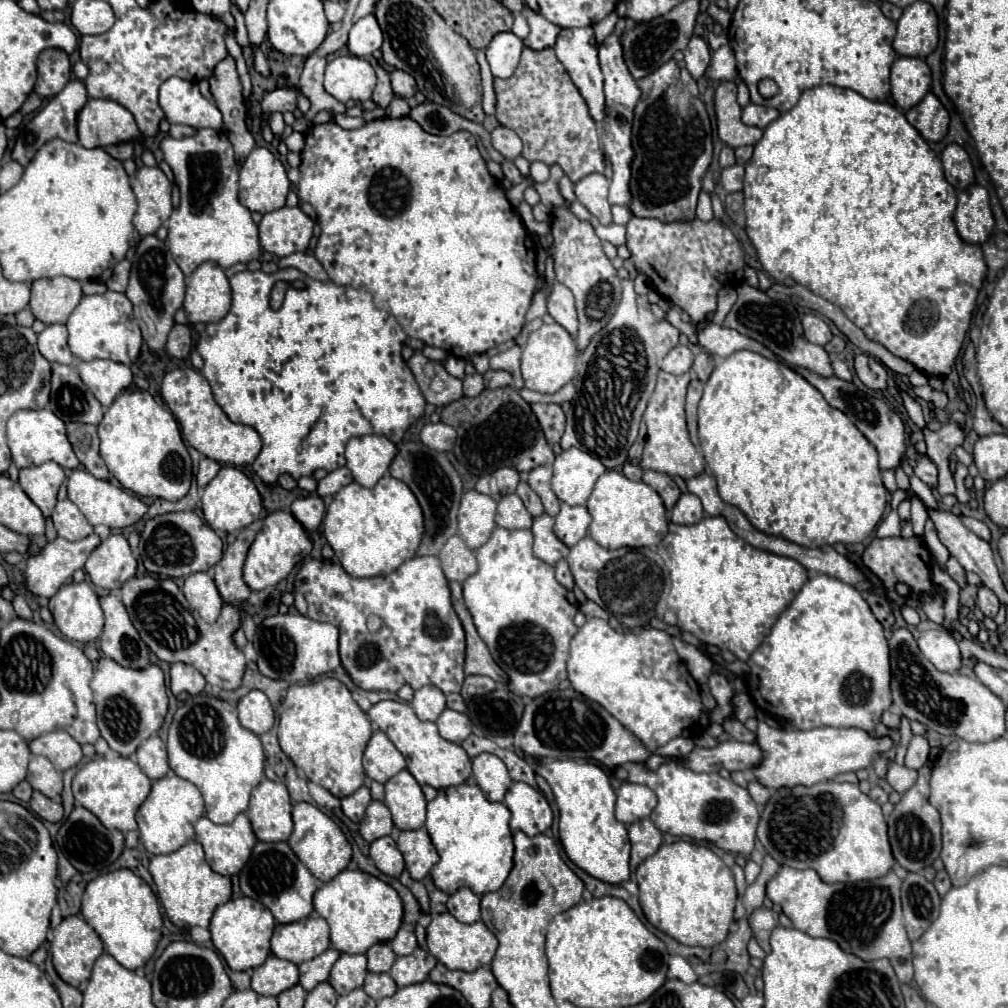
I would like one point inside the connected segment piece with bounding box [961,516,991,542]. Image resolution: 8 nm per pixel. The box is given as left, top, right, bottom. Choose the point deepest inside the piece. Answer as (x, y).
(977, 526)

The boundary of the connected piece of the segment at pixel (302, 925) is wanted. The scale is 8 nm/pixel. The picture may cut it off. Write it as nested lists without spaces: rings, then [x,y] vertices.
[[[309,916],[291,924],[277,924],[271,938],[271,952],[277,958],[301,964],[329,948],[329,924],[321,916]]]

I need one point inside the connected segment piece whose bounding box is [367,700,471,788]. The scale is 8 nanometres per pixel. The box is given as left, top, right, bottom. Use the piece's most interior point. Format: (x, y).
(432, 760)

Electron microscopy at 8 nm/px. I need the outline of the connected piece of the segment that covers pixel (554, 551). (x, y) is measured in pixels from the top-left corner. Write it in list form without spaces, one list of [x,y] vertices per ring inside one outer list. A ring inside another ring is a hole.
[[[545,514],[545,518],[535,518],[533,520],[533,536],[535,536],[535,546],[533,552],[539,560],[555,566],[557,560],[563,560],[569,556],[569,548],[555,536],[553,532],[553,518]]]

